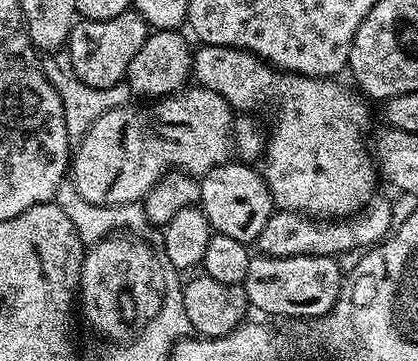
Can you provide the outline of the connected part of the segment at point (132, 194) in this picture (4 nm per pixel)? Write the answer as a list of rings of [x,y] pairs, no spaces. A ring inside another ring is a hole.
[[[189,85],[176,95],[167,95],[144,105],[146,107],[113,105],[89,123],[89,131],[81,136],[71,155],[71,182],[83,201],[91,201],[91,205],[100,207],[137,205],[169,172],[200,177],[230,158],[235,112],[219,93]]]

